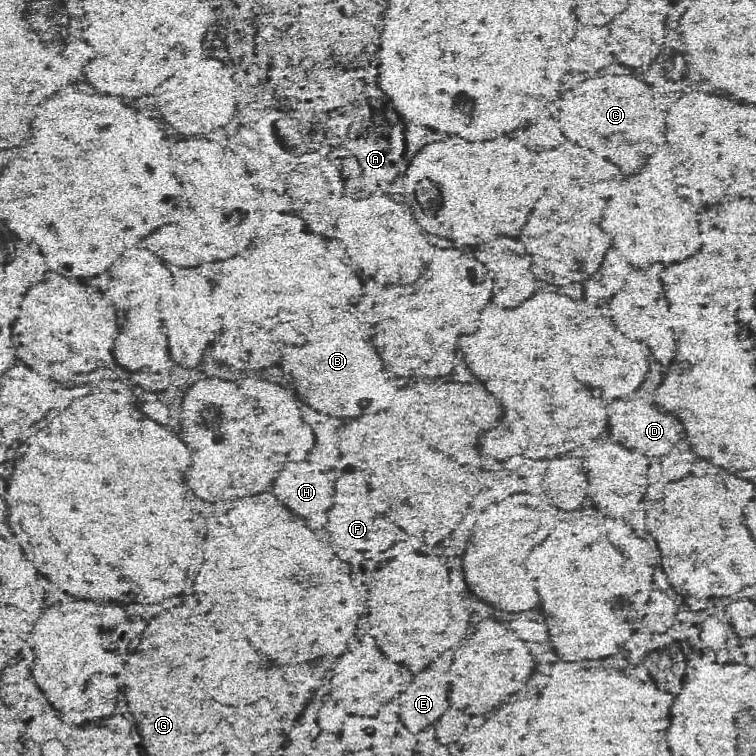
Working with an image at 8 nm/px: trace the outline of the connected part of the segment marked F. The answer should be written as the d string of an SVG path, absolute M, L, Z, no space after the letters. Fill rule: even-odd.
M349 469L341 479L335 481L333 505L327 511L327 531L330 538L333 539L333 543L345 551L383 555L395 543L397 527L387 517L373 515L367 509L363 489L365 489L365 483L359 481L359 471L355 471L355 469Z

